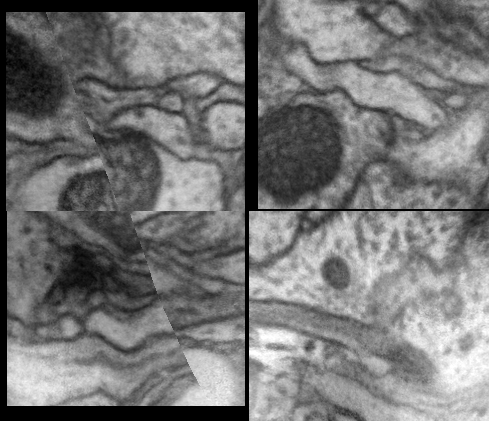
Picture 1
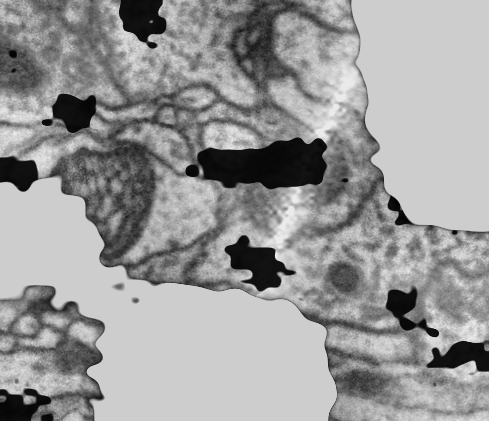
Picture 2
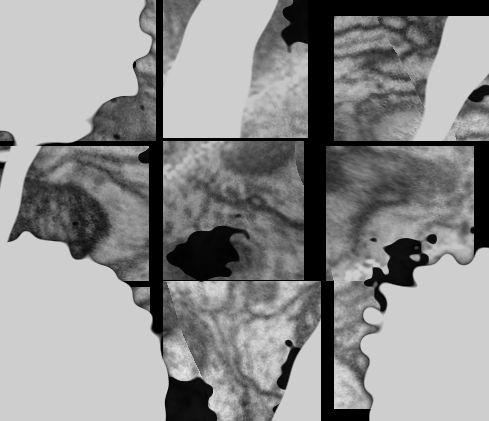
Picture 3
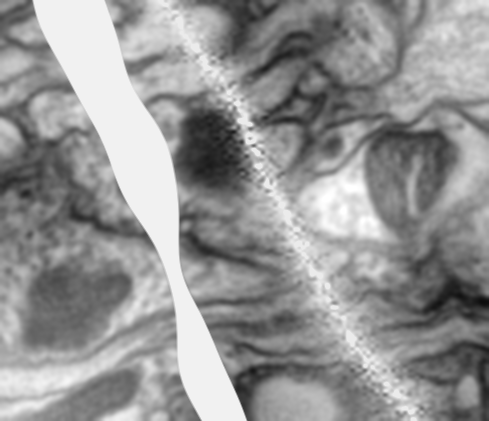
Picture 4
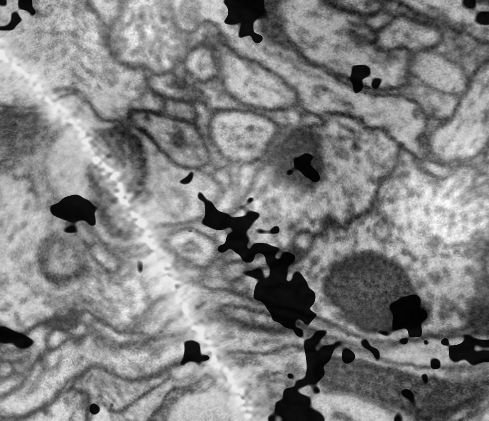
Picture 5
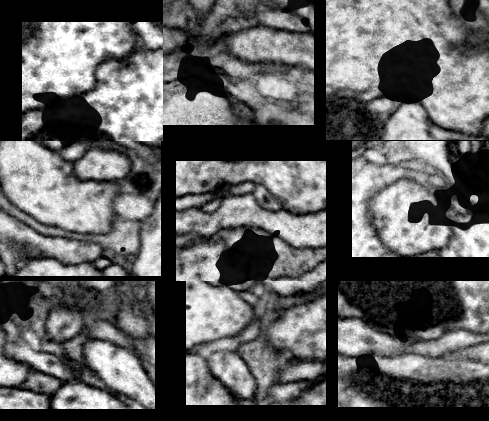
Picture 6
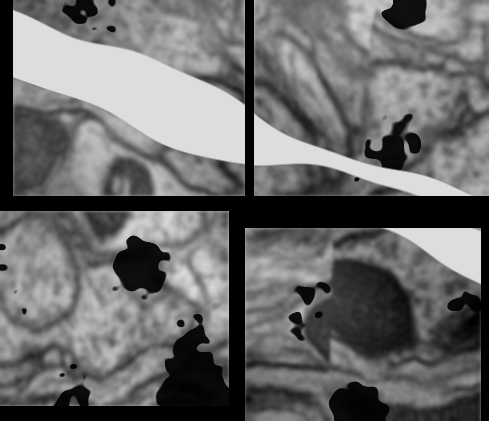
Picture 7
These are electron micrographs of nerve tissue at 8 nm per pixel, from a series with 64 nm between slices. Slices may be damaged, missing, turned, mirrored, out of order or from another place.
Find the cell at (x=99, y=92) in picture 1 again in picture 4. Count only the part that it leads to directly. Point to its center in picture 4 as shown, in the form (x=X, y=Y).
(x=355, y=99)

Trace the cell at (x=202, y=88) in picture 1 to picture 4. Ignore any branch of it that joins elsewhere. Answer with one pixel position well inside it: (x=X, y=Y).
(x=311, y=83)

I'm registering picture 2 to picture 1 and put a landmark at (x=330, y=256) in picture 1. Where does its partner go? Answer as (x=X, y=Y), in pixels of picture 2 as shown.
(x=337, y=259)

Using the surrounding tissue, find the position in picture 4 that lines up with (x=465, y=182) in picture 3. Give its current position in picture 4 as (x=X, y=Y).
(x=335, y=21)

